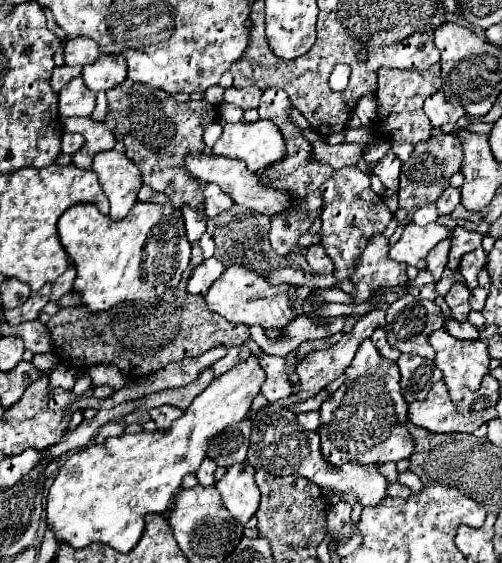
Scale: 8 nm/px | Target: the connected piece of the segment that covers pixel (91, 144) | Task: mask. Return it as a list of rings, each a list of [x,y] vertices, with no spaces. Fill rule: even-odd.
[[[69,117],[63,119],[65,131],[81,133],[85,137],[85,147],[73,155],[73,163],[81,169],[91,169],[93,157],[101,151],[109,151],[115,145],[113,133],[101,123],[93,121],[91,117]]]

